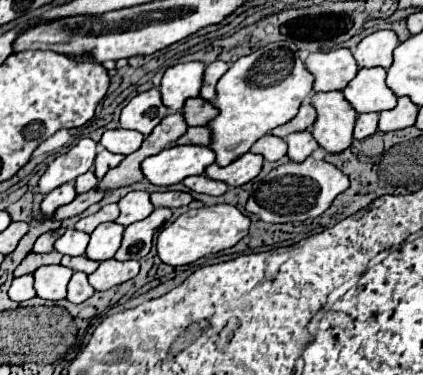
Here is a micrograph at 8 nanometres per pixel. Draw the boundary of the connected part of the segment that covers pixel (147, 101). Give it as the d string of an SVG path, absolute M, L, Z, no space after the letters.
M151 88L147 92L137 94L123 110L119 124L127 130L137 130L143 136L149 136L153 128L167 116L167 108L159 98L159 90Z

